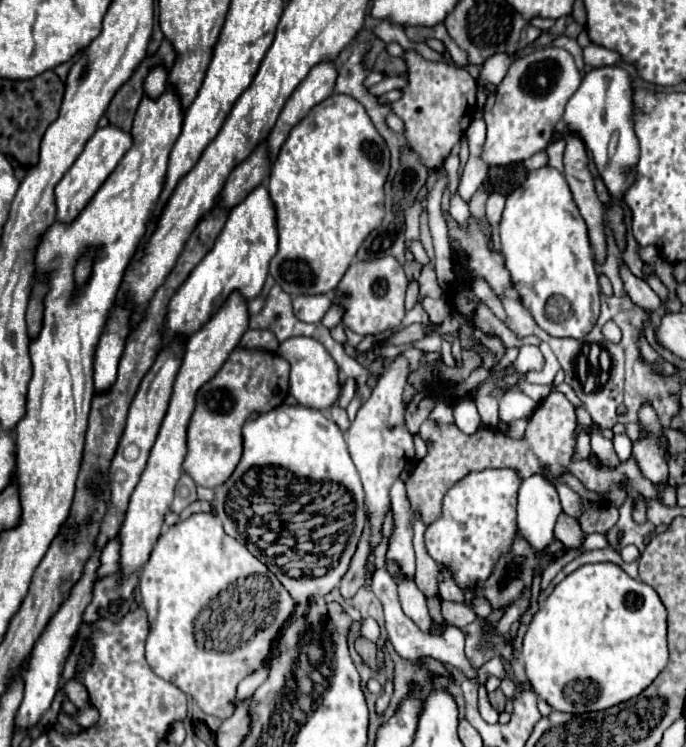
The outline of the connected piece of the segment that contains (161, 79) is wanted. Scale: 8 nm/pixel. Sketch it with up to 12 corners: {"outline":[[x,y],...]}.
{"outline":[[152,69],[144,79],[144,93],[158,97],[166,89],[168,73]]}

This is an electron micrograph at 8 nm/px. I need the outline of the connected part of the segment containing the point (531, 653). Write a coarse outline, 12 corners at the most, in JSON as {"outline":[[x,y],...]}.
{"outline":[[616,563],[554,587],[522,645],[564,713],[640,695],[668,611]]}

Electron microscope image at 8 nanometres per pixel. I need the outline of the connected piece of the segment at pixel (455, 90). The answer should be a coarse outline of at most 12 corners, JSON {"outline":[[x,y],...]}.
{"outline":[[406,53],[392,111],[430,171],[476,111],[462,67]]}

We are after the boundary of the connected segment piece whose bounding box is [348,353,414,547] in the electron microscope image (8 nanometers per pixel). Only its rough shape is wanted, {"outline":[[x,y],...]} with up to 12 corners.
{"outline":[[400,353],[348,429],[362,477],[372,547],[390,485],[414,457]]}

